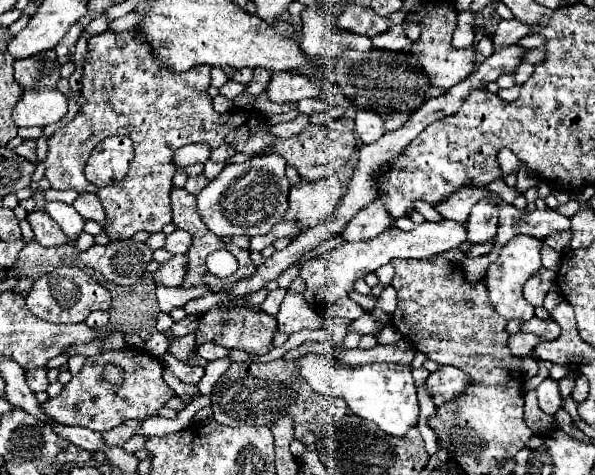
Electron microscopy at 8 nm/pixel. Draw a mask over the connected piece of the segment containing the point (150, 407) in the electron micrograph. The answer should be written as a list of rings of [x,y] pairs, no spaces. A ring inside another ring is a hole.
[[[127,350],[127,352],[103,352],[87,358],[81,374],[73,376],[69,384],[63,386],[61,394],[49,398],[41,404],[41,410],[47,418],[65,424],[65,426],[83,426],[95,432],[107,432],[125,420],[145,420],[155,414],[163,404],[175,396],[175,392],[165,384],[161,376],[161,362],[149,354]],[[115,364],[123,370],[123,384],[115,386],[107,380],[101,380],[101,366]]]

